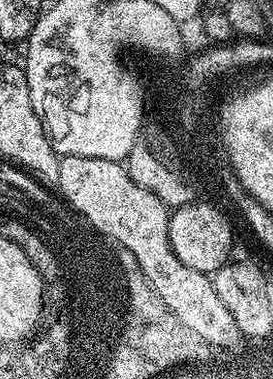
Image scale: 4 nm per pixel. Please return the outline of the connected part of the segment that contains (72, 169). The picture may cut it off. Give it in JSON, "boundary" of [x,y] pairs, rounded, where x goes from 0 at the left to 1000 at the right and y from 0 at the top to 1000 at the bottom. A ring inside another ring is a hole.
{"boundary":[[[234,412],[216,433],[216,475],[205,499],[223,501],[227,517],[297,562],[286,567],[308,583],[322,586],[330,596],[344,596],[366,617],[388,617],[414,631],[447,662],[480,673],[487,686],[575,681],[568,726],[553,749],[601,799],[641,815],[652,839],[703,873],[729,876],[733,884],[747,884],[747,892],[777,894],[791,918],[868,913],[890,902],[890,884],[868,871],[864,850],[850,839],[846,823],[832,818],[832,805],[817,802],[791,778],[777,731],[744,718],[714,718],[714,707],[685,707],[685,697],[670,697],[670,686],[656,686],[656,675],[641,675],[619,641],[623,546],[590,536],[582,517],[538,507],[538,496],[509,496],[509,485],[495,485],[495,475],[480,475],[469,449],[443,427],[410,427],[333,412]]]}

